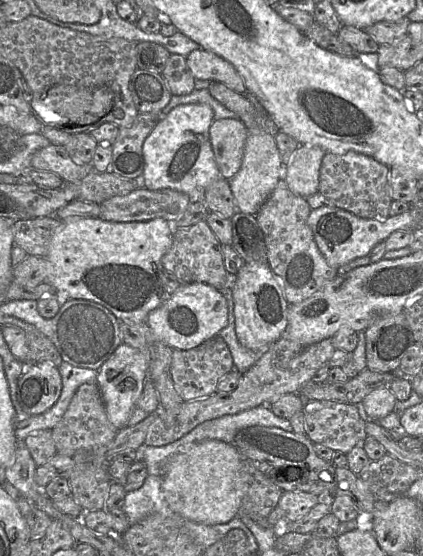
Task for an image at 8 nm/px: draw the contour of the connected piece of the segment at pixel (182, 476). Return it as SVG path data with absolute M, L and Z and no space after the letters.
M207 440L173 455L165 465L162 491L172 511L205 525L224 524L237 517L243 499L243 457L232 445Z

